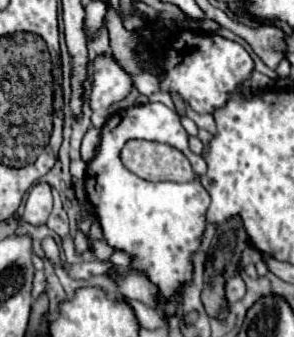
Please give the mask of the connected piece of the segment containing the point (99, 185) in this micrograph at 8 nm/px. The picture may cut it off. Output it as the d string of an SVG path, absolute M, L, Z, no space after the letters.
M146 103L120 111L106 121L98 153L86 167L88 201L94 205L100 219L106 243L132 255L132 265L142 269L150 281L158 285L164 299L170 299L162 309L170 315L176 311L176 289L190 281L190 257L198 249L206 227L204 213L210 205L210 195L198 179L188 183L150 183L130 173L120 161L120 149L128 139L162 141L180 149L192 163L192 169L196 169L198 177L206 173L206 163L188 149L188 133L180 123L178 113L162 103Z

